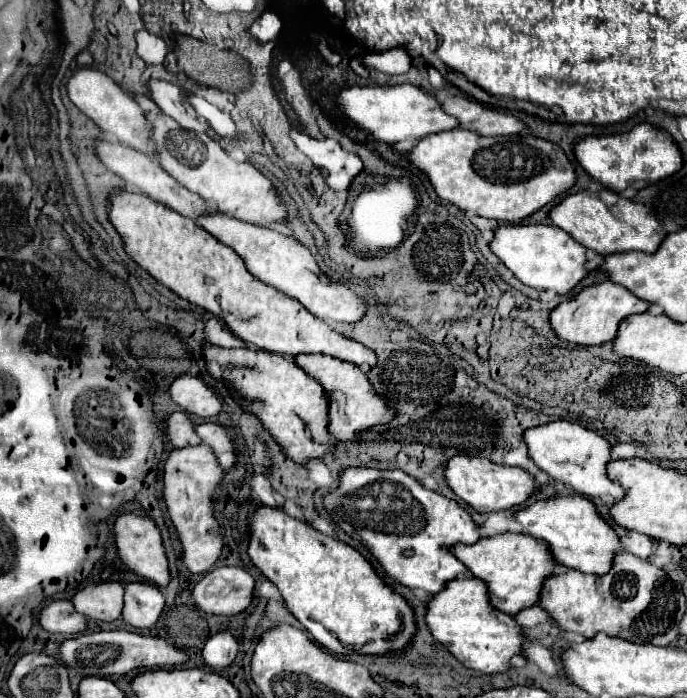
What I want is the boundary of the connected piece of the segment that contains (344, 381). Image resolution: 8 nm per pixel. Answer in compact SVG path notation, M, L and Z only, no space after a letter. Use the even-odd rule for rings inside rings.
M297 355L295 365L305 373L315 377L315 381L325 389L327 395L327 431L335 439L357 441L361 439L359 431L365 431L371 425L385 423L393 417L393 411L387 409L385 401L375 395L371 389L363 367L353 365L349 361L333 359L327 355Z

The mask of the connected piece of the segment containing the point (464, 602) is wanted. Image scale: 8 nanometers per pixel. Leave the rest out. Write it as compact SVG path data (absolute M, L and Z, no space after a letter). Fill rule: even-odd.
M461 577L447 581L447 585L435 593L427 603L425 623L441 645L445 645L465 667L499 673L511 667L511 657L521 655L523 635L521 627L513 621L511 615L499 613L487 601L487 587L475 577Z

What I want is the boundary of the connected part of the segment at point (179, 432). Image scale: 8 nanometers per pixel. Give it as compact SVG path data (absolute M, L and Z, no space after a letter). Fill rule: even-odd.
M169 413L165 415L165 435L173 447L187 447L199 445L199 437L195 435L195 427L185 413Z

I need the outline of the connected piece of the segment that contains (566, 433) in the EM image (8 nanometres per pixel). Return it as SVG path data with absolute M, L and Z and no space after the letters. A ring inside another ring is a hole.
M551 421L551 423L539 425L539 427L525 429L523 441L527 443L527 451L529 451L529 457L533 459L533 463L541 471L545 471L553 481L567 483L579 495L587 495L587 497L611 495L611 497L619 499L623 495L623 489L619 485L615 485L613 481L609 481L607 473L605 473L605 465L607 465L607 461L611 461L611 455L609 455L611 445L595 431L589 431L589 429L569 423L569 421Z

